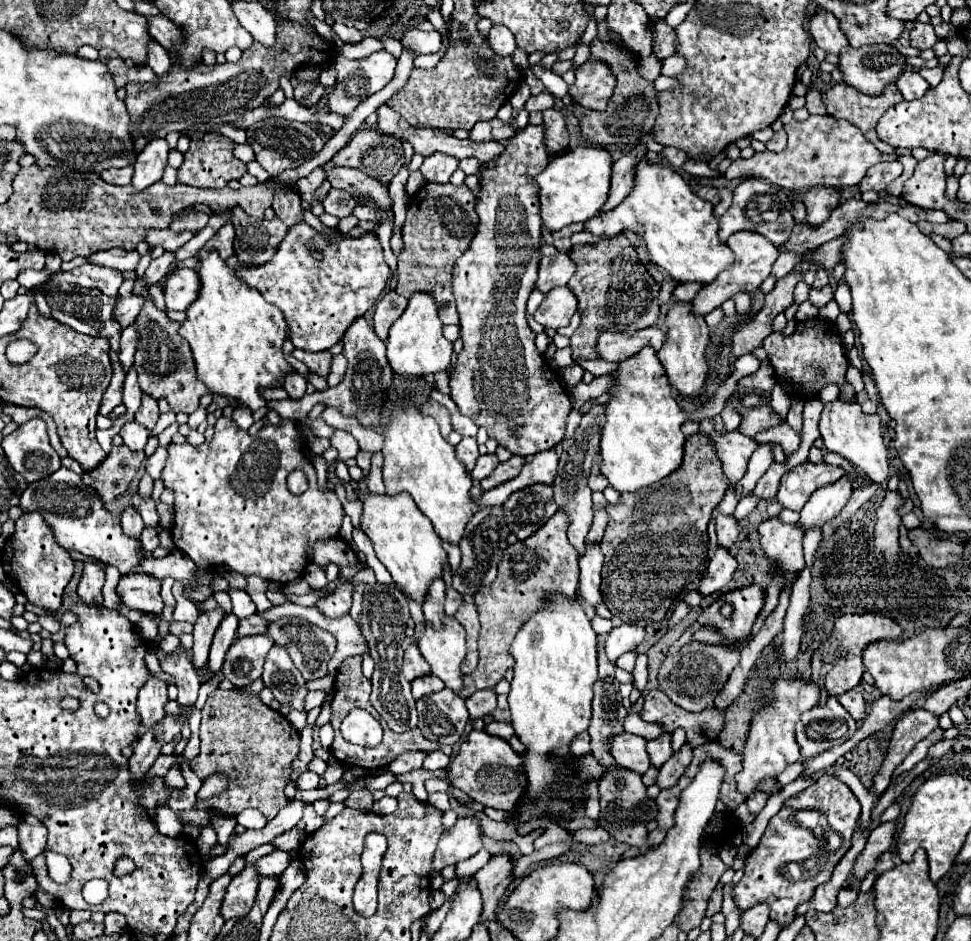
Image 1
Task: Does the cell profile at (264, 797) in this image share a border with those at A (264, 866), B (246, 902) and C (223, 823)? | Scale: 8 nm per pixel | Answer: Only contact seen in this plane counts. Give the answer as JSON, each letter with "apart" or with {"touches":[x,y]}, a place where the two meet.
{"A":"apart","B":"apart","C":{"touches":[223,814]}}

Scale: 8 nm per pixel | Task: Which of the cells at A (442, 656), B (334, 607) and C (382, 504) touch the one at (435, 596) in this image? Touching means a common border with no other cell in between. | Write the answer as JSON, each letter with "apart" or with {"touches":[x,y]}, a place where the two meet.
{"A":{"touches":[433,626]},"B":"apart","C":{"touches":[428,589]}}

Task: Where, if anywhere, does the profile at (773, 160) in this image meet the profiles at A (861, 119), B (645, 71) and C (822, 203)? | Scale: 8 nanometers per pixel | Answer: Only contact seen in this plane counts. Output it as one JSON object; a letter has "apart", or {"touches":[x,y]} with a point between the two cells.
{"A":{"touches":[861,133]},"B":"apart","C":{"touches":[824,186]}}

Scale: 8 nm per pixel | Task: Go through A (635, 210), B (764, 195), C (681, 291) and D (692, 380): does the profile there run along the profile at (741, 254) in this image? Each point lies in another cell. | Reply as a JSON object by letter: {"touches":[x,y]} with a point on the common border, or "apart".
{"A":{"touches":[725,268]},"B":{"touches":[757,233]},"C":{"touches":[696,293]},"D":{"touches":[695,312]}}

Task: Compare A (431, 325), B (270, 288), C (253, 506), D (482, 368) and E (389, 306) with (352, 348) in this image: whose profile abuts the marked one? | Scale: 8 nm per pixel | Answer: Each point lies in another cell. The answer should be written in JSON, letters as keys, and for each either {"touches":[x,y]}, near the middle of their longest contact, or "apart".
{"A":{"touches":[388,361]},"B":{"touches":[350,325]},"C":{"touches":[293,419]},"D":"apart","E":{"touches":[377,335]}}

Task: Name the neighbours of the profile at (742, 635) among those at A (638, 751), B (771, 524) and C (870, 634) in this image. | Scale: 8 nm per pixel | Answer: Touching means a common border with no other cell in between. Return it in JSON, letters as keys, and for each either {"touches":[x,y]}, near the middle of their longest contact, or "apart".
{"A":"apart","B":{"touches":[758,614]},"C":"apart"}

